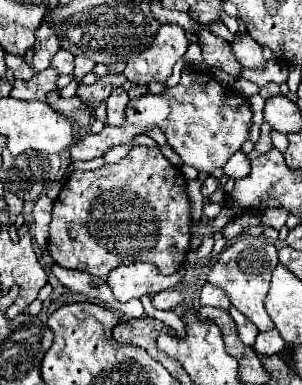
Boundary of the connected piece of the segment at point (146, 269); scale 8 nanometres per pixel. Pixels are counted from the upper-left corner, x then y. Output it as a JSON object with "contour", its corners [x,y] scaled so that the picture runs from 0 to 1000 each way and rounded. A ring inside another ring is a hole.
{"contour":[[[444,681],[424,691],[377,696],[351,732],[371,748],[377,774],[391,784],[424,784],[437,774],[464,774],[470,764],[570,753],[603,727],[603,717],[609,717],[603,696],[583,712],[543,717],[510,686]]]}

